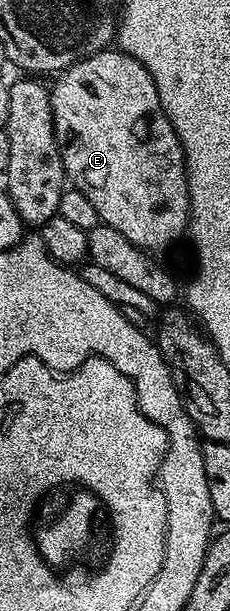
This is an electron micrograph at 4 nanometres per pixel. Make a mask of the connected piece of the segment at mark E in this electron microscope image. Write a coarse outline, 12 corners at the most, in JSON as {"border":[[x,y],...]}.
{"border":[[126,51],[49,104],[68,182],[150,253],[184,240],[185,151]]}

